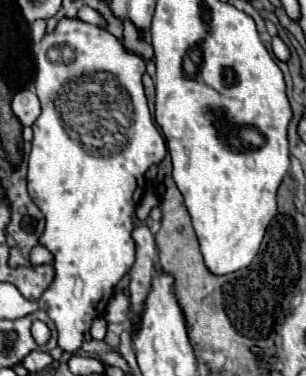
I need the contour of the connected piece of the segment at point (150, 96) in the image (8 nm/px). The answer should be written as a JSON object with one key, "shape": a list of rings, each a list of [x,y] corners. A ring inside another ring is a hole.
{"shape":[[[143,76],[142,81],[145,89],[145,94],[148,100],[148,104],[149,104],[150,113],[152,115],[156,127],[159,130],[159,126],[155,121],[155,88],[154,88],[153,80],[149,76]]]}

